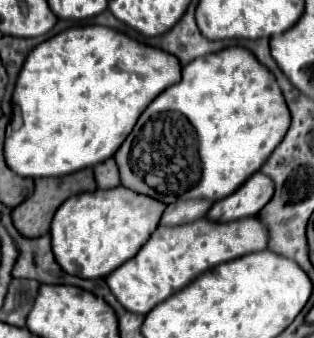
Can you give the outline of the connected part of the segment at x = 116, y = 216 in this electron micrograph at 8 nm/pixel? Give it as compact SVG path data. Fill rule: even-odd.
M122 185L72 195L60 205L50 227L56 261L70 275L84 279L108 277L114 269L132 259L150 239L164 209L166 205L162 201L144 197Z

